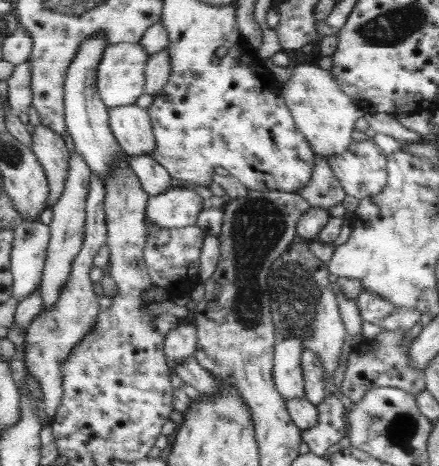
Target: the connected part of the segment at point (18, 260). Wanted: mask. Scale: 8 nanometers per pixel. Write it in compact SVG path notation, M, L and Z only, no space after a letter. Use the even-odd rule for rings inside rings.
M20 220L15 229L13 272L15 296L21 303L43 286L52 230L51 225L44 224L40 220L36 222Z

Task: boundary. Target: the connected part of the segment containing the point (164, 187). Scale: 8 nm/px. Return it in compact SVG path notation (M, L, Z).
M153 156L131 157L131 164L138 178L142 180L144 190L151 196L166 194L174 188L172 173Z

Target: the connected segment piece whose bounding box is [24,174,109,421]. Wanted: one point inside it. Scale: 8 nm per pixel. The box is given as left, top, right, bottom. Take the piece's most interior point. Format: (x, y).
(55, 333)

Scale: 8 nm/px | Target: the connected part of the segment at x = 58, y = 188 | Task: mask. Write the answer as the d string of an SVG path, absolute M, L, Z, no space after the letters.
M40 124L33 133L34 147L33 150L44 164L51 184L51 200L49 206L53 209L62 194L66 192L70 162L73 156L60 134L48 128L46 124Z

